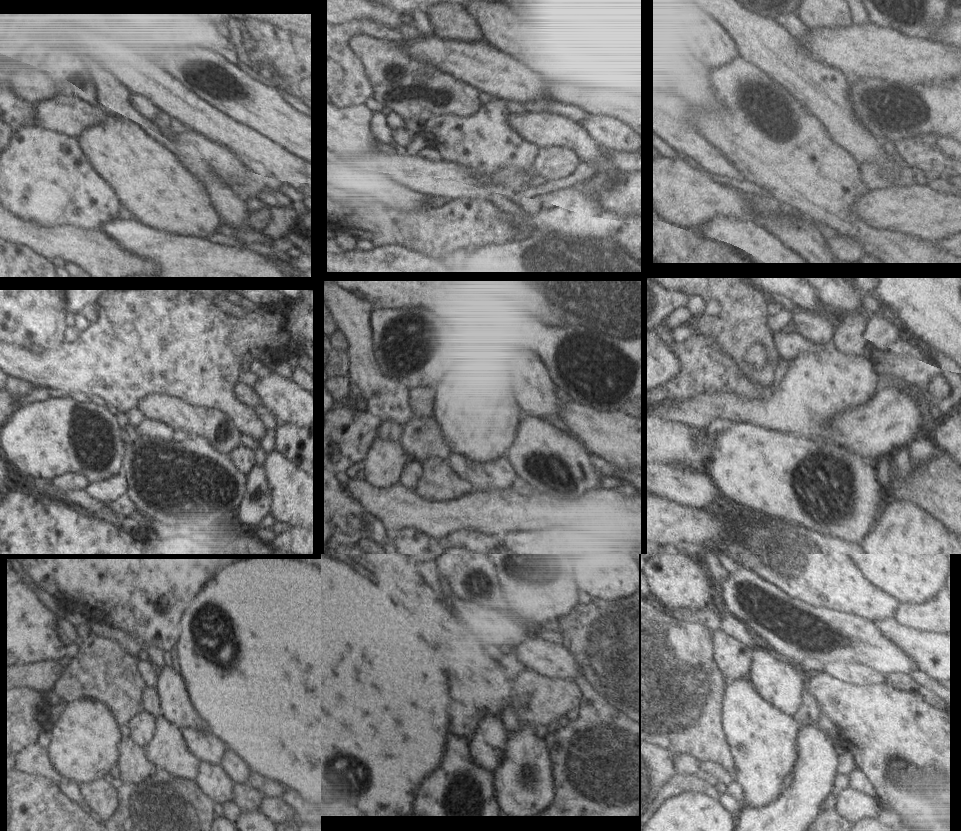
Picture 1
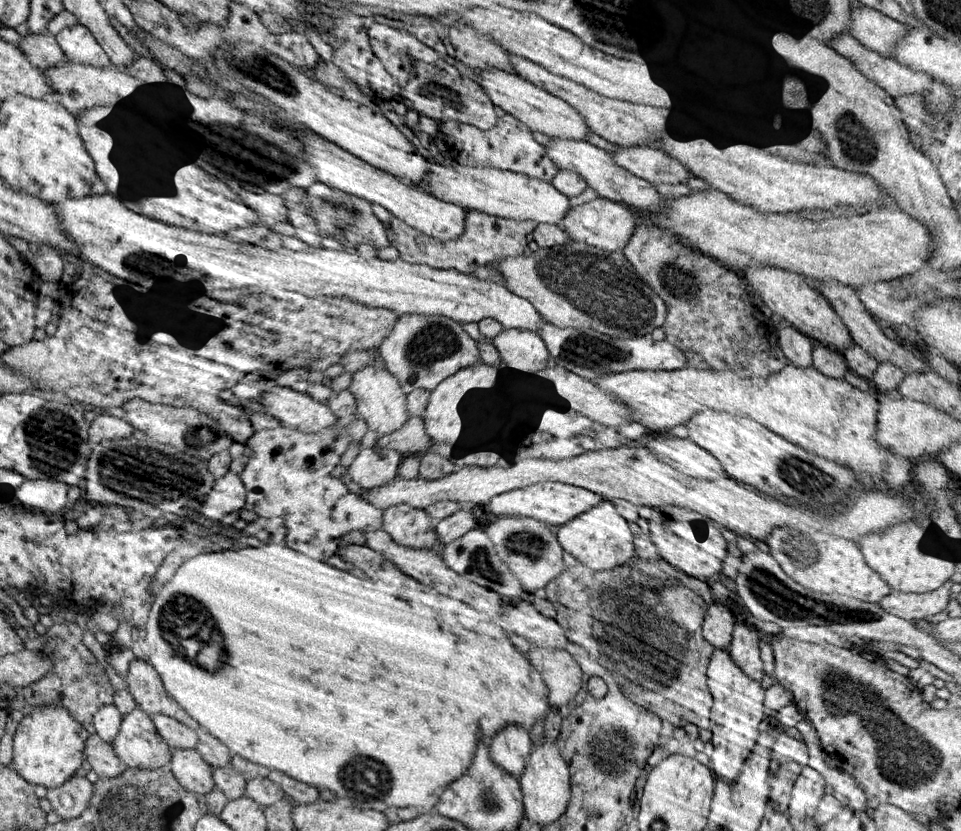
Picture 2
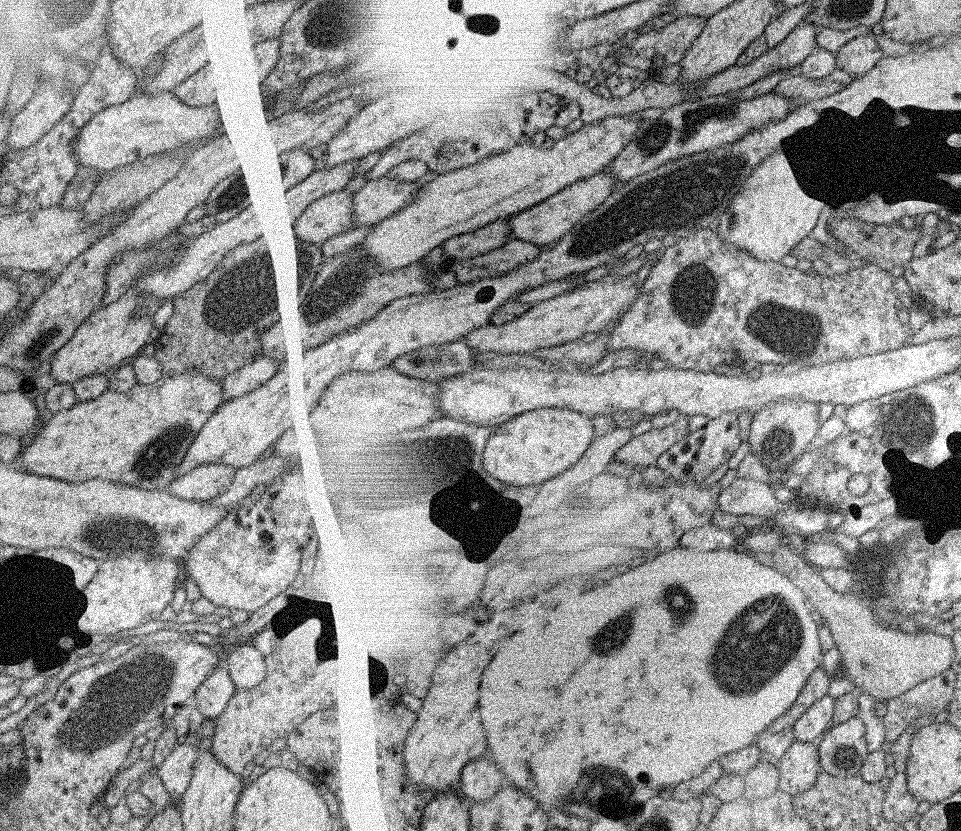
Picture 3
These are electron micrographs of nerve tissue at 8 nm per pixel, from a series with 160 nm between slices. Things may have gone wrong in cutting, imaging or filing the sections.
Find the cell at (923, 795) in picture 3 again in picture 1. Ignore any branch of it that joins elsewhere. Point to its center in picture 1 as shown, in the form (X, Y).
(85, 743)

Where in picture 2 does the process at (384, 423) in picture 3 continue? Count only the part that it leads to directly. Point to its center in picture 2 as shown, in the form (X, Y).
(832, 420)

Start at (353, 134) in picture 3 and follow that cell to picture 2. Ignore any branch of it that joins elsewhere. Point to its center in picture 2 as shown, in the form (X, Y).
(538, 110)

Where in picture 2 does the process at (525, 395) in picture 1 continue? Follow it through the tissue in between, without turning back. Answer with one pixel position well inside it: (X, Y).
(525, 352)

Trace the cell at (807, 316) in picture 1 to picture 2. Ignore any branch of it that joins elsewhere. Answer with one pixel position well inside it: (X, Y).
(795, 346)

